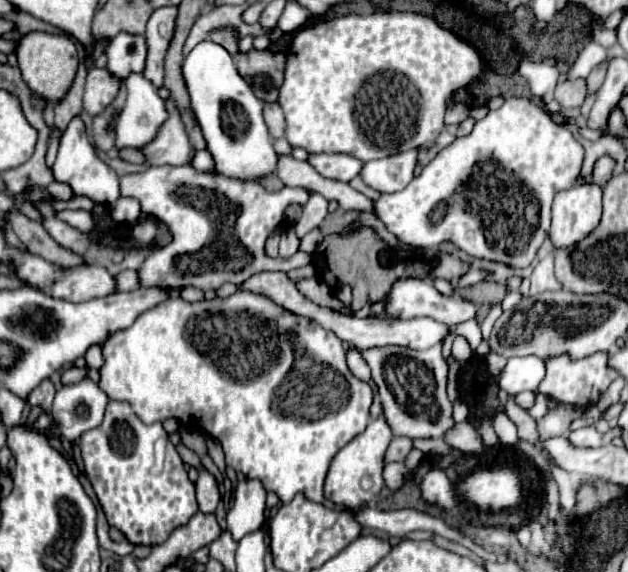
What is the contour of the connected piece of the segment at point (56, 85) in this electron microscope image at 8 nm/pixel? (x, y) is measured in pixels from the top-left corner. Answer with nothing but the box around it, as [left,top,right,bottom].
[17,33,79,103]

